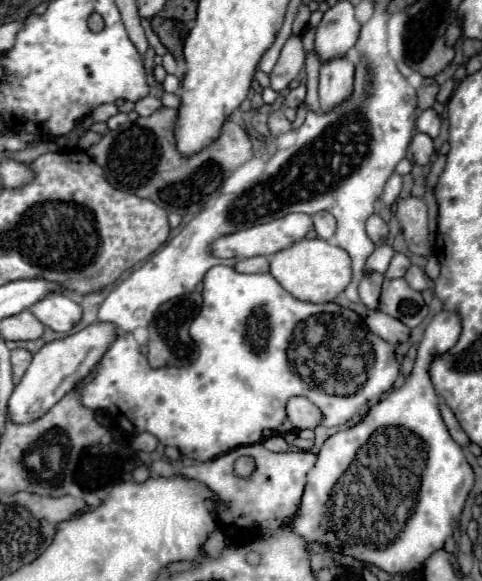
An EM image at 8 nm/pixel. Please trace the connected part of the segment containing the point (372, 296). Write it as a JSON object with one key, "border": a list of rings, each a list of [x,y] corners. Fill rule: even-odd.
{"border":[[[370,273],[370,275],[364,275],[364,279],[360,281],[360,301],[370,309],[378,309],[378,299],[380,299],[380,287],[382,287],[382,281],[384,281],[384,275],[380,273]]]}

